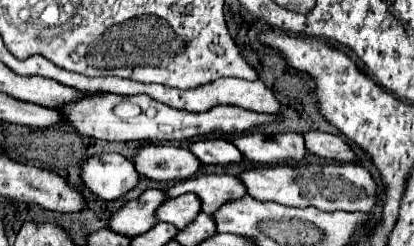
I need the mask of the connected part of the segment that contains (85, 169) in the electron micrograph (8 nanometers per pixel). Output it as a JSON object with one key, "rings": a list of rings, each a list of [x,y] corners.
{"rings":[[[100,154],[86,160],[82,166],[82,180],[96,196],[118,200],[138,186],[140,172],[134,160],[122,154]]]}

